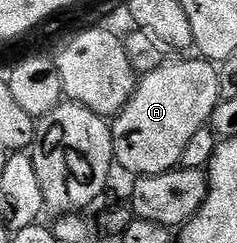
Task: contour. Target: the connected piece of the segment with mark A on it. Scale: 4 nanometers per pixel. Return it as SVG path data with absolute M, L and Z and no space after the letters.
M200 57L185 59L182 63L166 62L150 75L144 76L133 88L133 96L127 105L112 120L113 157L118 168L130 171L133 177L148 177L164 171L174 170L183 157L183 149L187 149L187 141L200 128L208 124L221 99L221 90L217 84L217 67L212 62Z

